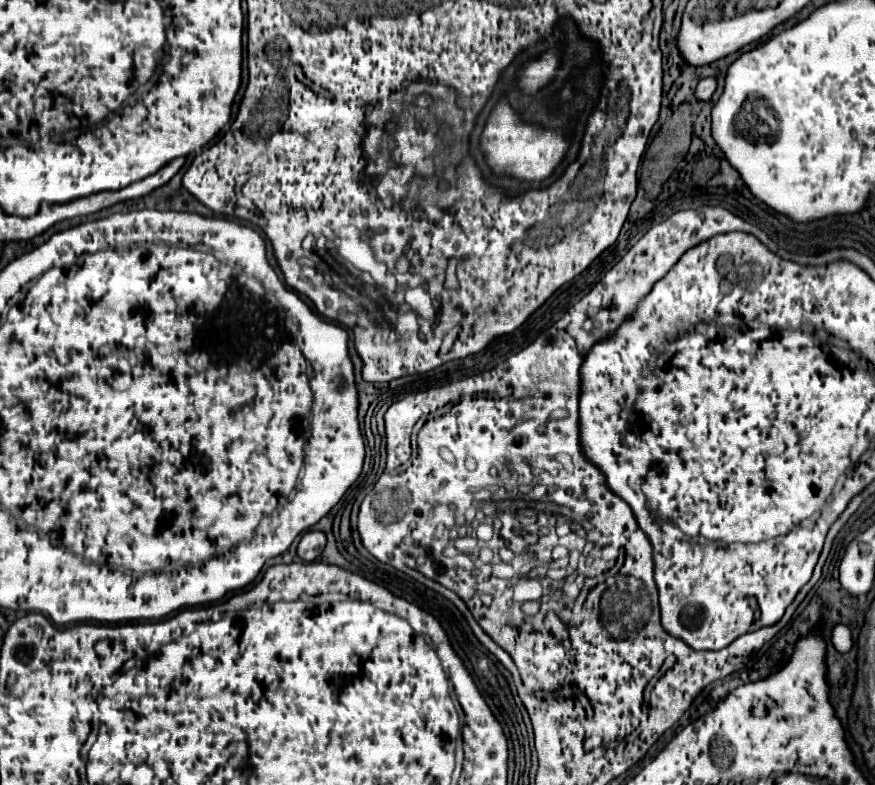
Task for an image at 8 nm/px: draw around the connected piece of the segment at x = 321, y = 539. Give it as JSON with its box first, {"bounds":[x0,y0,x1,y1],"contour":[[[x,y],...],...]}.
{"bounds":[298,532,326,562],"contour":[[[306,532],[298,544],[298,556],[302,562],[314,562],[320,558],[322,550],[326,546],[326,534],[324,532]]]}

